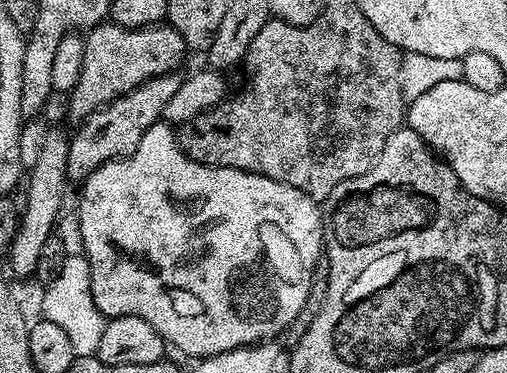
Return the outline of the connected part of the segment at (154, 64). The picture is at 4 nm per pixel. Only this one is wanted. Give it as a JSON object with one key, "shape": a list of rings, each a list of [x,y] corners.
{"shape":[[[101,23],[87,32],[84,40],[84,58],[76,88],[68,101],[68,117],[74,123],[84,122],[89,115],[126,95],[131,89],[160,77],[163,73],[175,73],[181,67],[189,47],[174,31],[174,27],[161,23],[155,27],[127,29],[115,23]]]}

